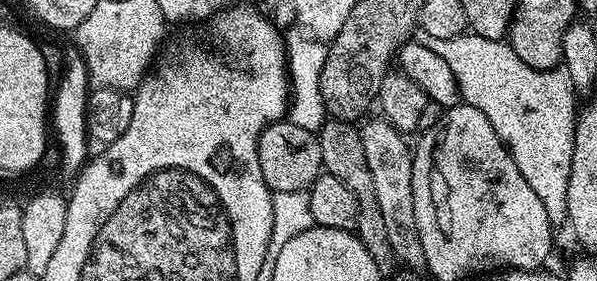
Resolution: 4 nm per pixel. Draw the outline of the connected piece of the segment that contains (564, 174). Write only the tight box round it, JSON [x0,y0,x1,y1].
[415,28,579,222]

